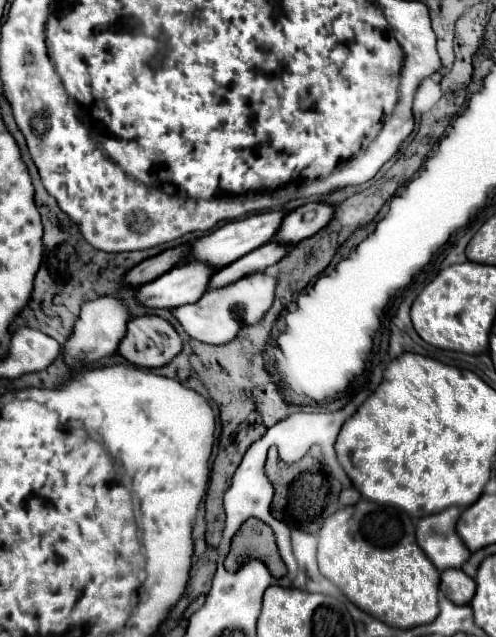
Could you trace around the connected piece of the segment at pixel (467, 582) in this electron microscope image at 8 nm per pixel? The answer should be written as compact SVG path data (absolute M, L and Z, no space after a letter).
M461 569L441 573L441 593L455 605L467 605L475 595L475 581Z

